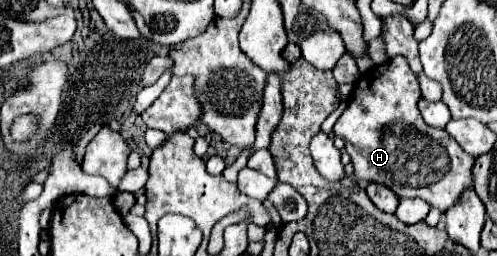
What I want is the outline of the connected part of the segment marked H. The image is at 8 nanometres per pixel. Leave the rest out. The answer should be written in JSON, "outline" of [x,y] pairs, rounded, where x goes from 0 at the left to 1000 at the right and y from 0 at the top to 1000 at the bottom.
{"outline":[[[789,227],[765,258],[724,289],[712,320],[700,414],[672,484],[672,531],[696,555],[696,594],[712,641],[712,688],[732,711],[757,711],[781,727],[805,773],[849,773],[881,820],[901,820],[938,734],[950,734],[950,641],[954,617],[926,586],[926,563],[901,531],[897,508],[861,492],[841,430],[845,336],[837,289],[825,273],[813,227]]]}

